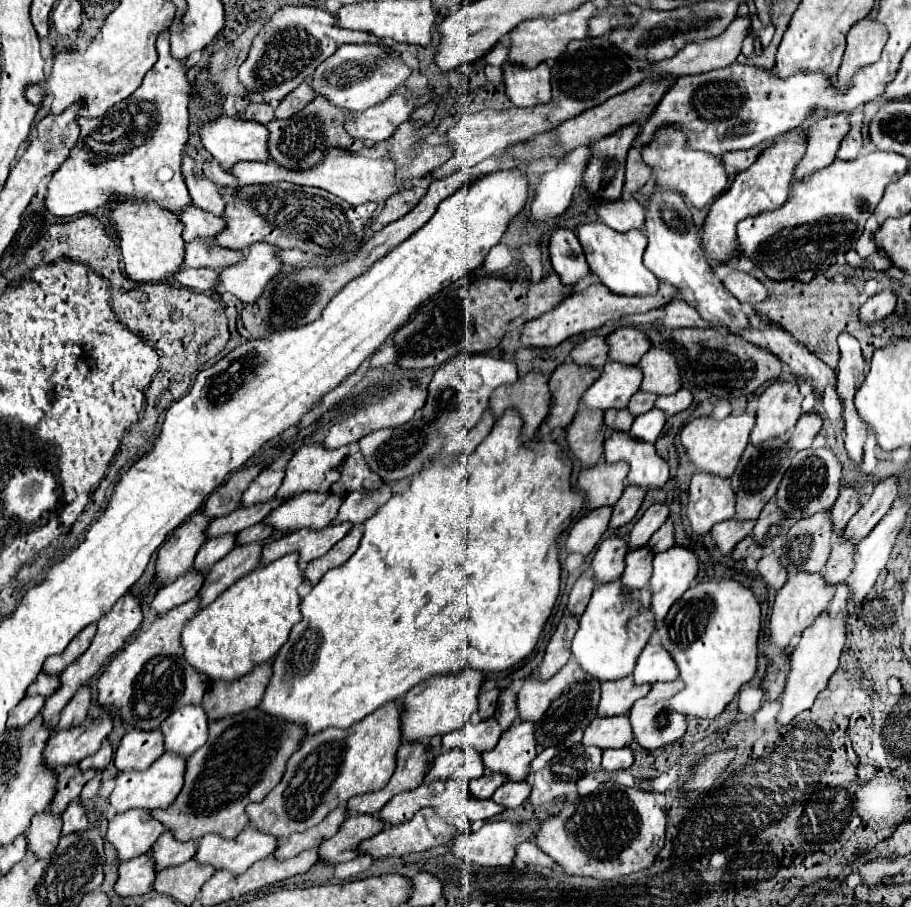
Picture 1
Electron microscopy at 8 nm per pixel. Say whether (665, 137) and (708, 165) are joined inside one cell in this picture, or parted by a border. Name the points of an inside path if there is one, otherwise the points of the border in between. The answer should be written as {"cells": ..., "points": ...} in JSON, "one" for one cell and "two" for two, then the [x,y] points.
{"cells":"one","points":[[690,157]]}

